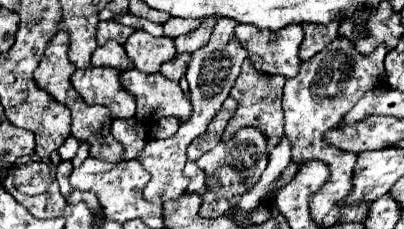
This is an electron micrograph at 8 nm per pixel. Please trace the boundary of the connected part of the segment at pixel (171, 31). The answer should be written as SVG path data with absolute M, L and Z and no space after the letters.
M171 18L169 22L163 24L165 28L165 36L169 38L177 38L181 34L193 32L193 28L199 28L203 20L191 20L191 18Z

